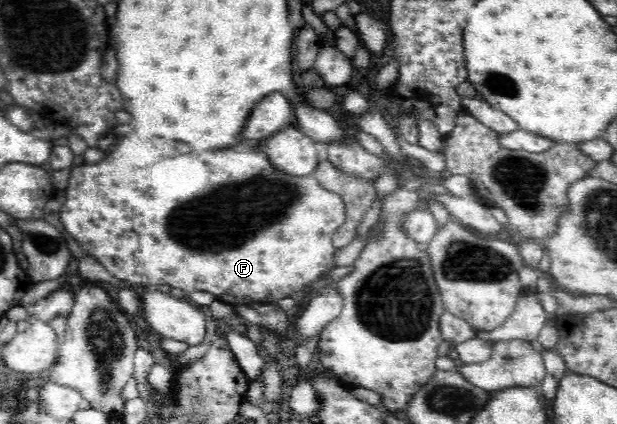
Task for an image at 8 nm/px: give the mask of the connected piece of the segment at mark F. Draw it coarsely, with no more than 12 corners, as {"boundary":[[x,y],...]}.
{"boundary":[[130,131],[59,211],[134,286],[277,303],[345,201],[264,149]]}

